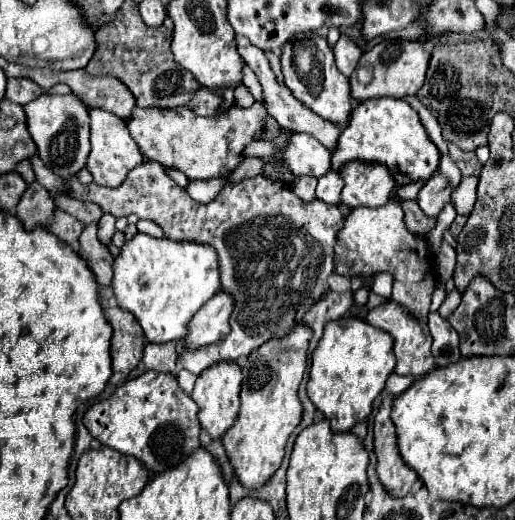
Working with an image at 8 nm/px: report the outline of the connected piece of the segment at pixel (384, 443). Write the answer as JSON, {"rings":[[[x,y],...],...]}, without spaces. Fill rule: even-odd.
{"rings":[[[383,392],[381,396],[383,396],[383,404],[379,408],[379,414],[375,416],[375,430],[373,430],[377,476],[391,496],[403,498],[411,492],[411,486],[419,476],[403,462],[395,444],[395,426],[391,424],[389,418],[393,396],[387,392]]]}

